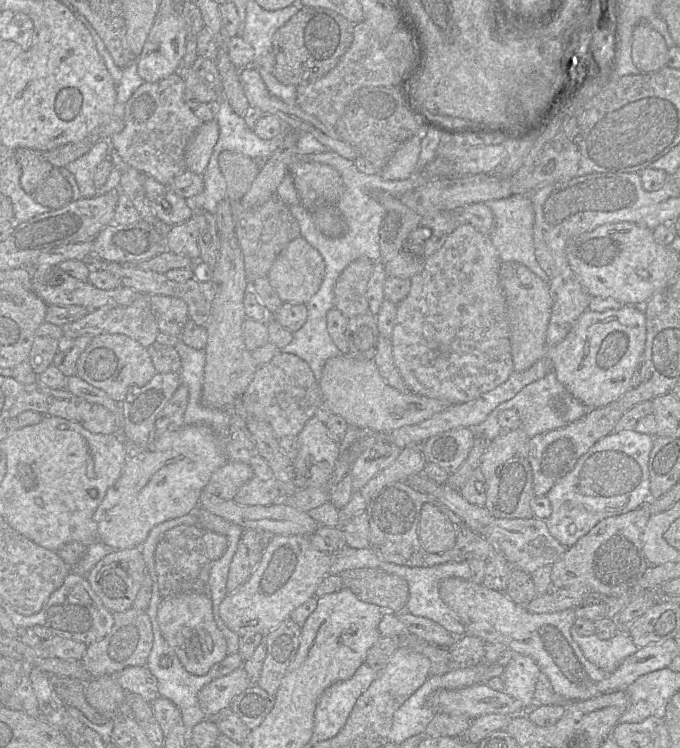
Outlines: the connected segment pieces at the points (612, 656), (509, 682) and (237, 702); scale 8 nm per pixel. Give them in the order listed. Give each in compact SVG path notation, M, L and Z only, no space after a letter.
M573 627L570 629L570 634L584 657L600 668L605 675L612 674L624 659L640 649L624 627L619 627L619 631L607 640L599 639L595 634L582 636Z
M514 653L501 675L504 692L520 701L523 708L532 708L535 706L533 695L539 672L531 657Z
M250 685L243 692L233 698L229 709L242 722L253 730L258 727L272 710L275 697L256 685Z

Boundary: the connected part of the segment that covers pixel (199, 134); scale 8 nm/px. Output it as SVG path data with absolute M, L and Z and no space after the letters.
M216 120L203 123L195 132L185 149L187 170L198 175L204 174L218 141L219 132L219 125Z

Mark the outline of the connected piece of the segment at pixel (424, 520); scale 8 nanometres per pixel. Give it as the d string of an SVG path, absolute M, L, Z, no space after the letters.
M431 503L422 506L417 532L422 547L429 553L443 553L455 542L453 523Z

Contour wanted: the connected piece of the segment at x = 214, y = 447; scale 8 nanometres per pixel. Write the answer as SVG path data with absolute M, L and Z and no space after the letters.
M185 425L177 431L157 436L145 446L124 441L126 457L122 474L107 490L93 515L98 541L115 551L140 547L156 525L185 516L198 508L200 496L212 474L229 460L224 441L208 426Z

